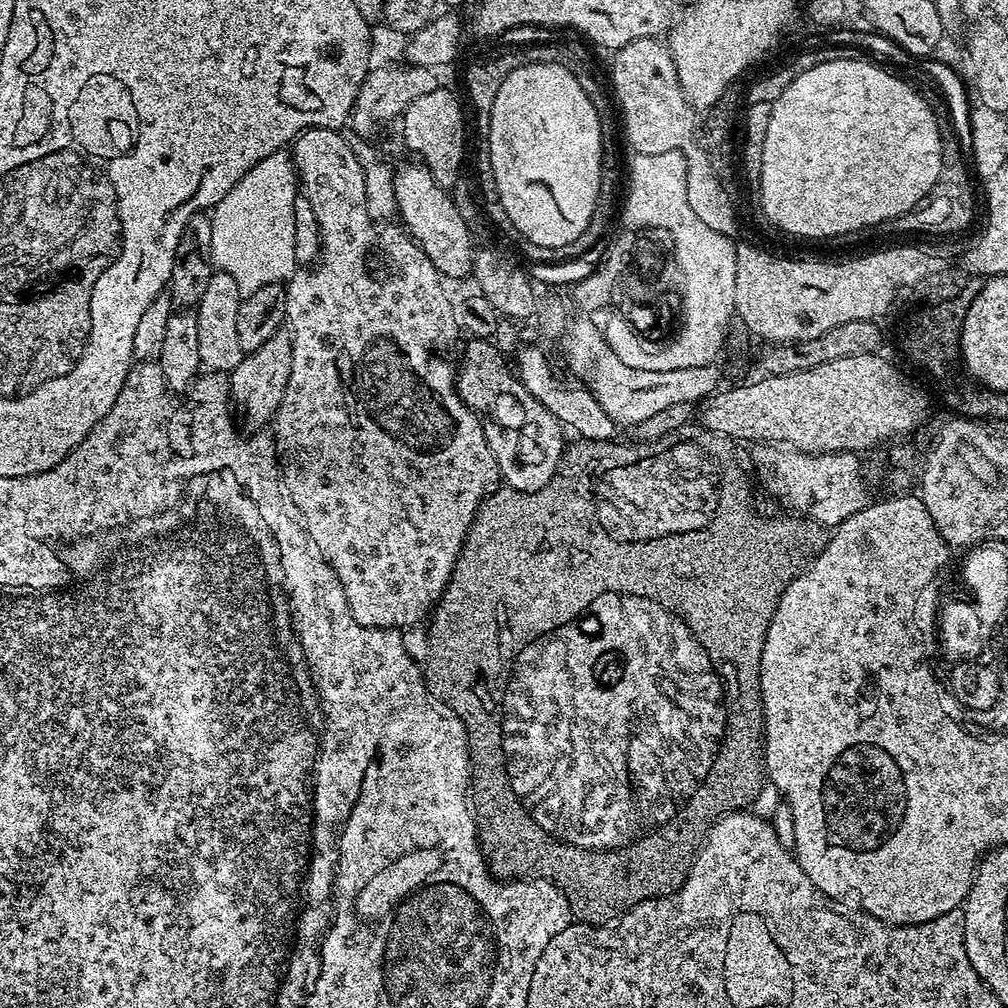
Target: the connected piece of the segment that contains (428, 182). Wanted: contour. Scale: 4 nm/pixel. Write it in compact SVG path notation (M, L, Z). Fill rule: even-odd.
M415 163L395 169L393 180L396 211L399 218L404 219L403 227L408 235L420 245L426 258L434 262L441 277L449 281L460 280L474 268L474 247L472 248L472 236L468 233L468 224L464 221L463 214L456 209L455 202L448 197L449 193L441 188L431 172L423 163Z

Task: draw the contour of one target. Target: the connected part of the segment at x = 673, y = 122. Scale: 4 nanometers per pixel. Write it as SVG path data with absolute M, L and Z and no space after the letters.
M646 35L622 46L618 49L620 61L612 68L611 87L622 121L622 136L628 139L631 151L636 154L661 154L665 149L688 154L696 144L692 137L696 128L692 121L694 109L684 97L667 43L660 41L659 44L652 39Z

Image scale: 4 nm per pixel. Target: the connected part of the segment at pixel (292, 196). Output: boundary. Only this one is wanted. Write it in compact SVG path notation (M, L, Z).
M287 147L274 150L274 154L266 154L253 168L214 205L210 212L212 222L212 262L219 271L230 274L234 282L238 282L241 297L254 294L267 284L287 282L296 271L296 255L294 254L294 202L298 195L298 177L296 162Z

